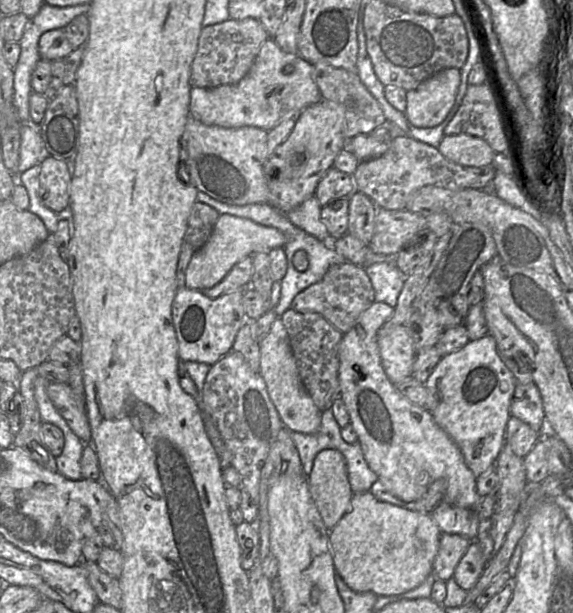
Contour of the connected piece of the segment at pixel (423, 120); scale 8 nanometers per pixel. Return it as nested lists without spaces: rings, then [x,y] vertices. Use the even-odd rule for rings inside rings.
[[[447,68],[424,80],[417,88],[408,90],[405,111],[408,123],[419,128],[432,128],[441,124],[455,104],[460,81],[460,69]]]

